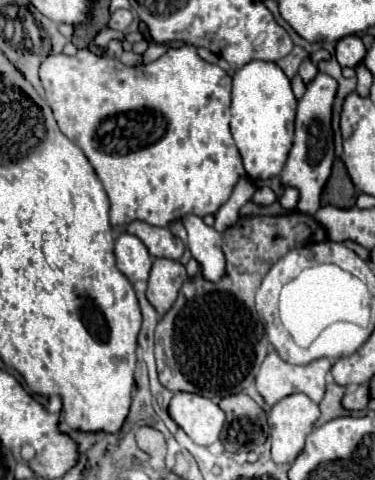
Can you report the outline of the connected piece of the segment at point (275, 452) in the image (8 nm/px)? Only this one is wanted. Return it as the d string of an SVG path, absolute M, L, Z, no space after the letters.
M294 393L278 401L268 413L272 459L292 463L304 449L306 435L314 429L320 415L318 405L304 393Z

